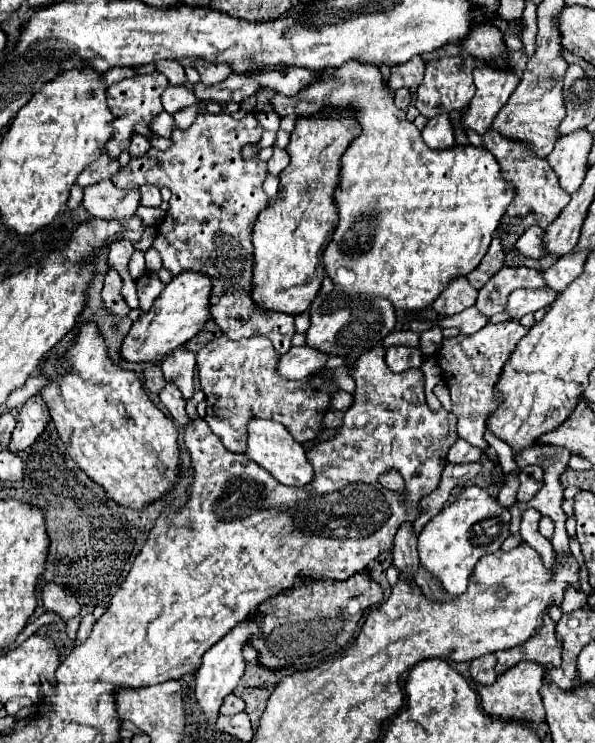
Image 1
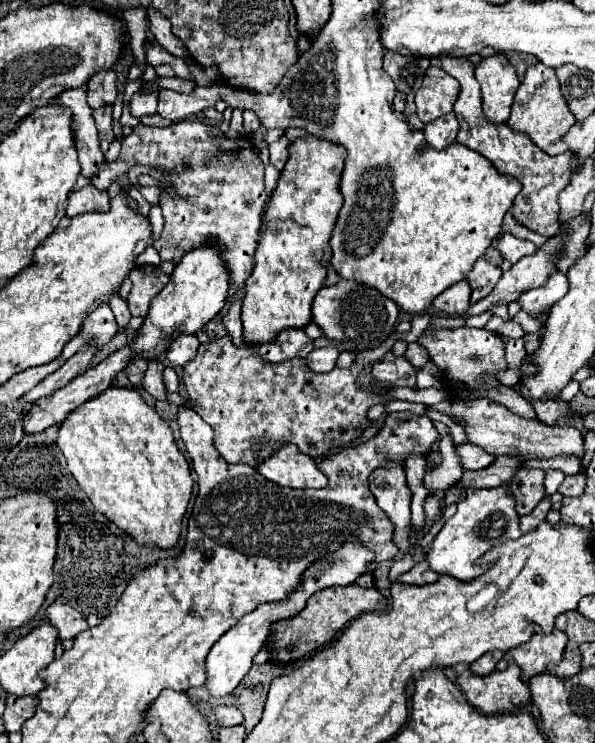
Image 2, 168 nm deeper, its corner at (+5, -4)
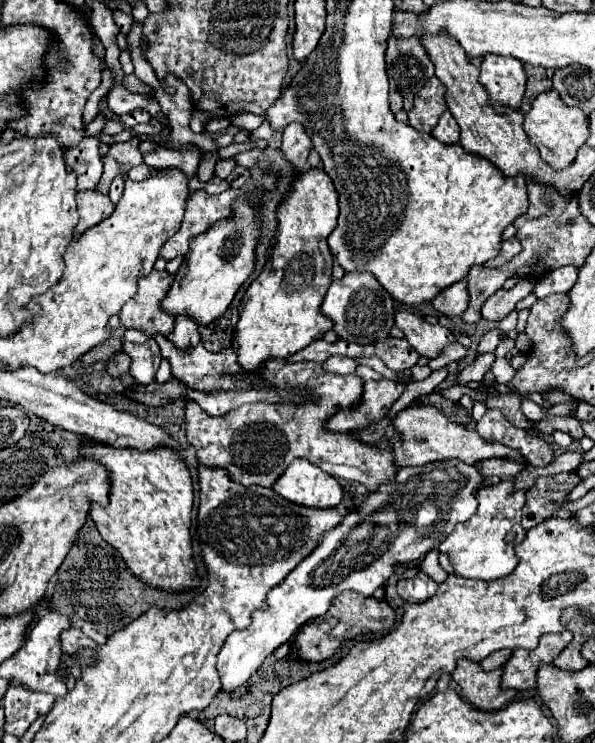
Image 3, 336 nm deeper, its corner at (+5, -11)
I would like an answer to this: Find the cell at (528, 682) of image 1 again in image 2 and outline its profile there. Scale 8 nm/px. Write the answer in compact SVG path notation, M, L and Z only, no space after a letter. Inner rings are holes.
M509 665L505 671L493 671L485 677L477 677L467 669L457 675L457 683L473 707L491 715L519 709L529 701L531 691L519 675L521 669L517 669L517 665Z

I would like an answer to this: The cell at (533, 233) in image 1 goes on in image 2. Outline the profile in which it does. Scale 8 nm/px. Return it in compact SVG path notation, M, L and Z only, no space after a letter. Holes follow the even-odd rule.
M505 233L501 239L495 241L495 249L503 255L503 259L509 259L511 263L515 263L517 259L537 253L537 245L533 245L531 241L525 239L517 239L511 233Z

